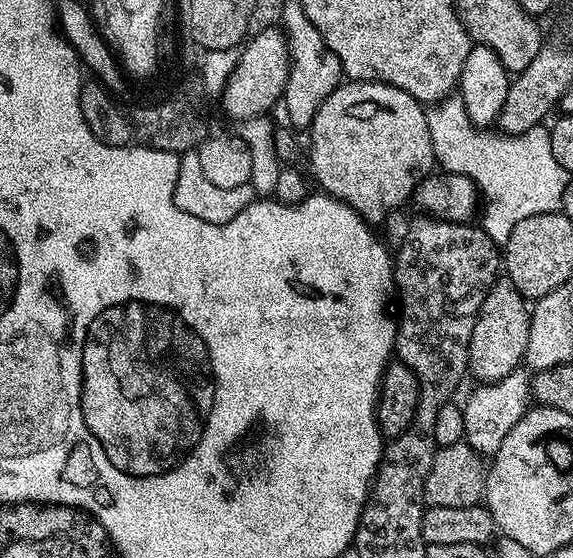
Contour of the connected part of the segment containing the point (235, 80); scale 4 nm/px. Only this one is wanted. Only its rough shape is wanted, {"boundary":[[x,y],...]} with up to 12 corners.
{"boundary":[[281,28],[241,46],[220,94],[238,123],[279,104],[290,70]]}

